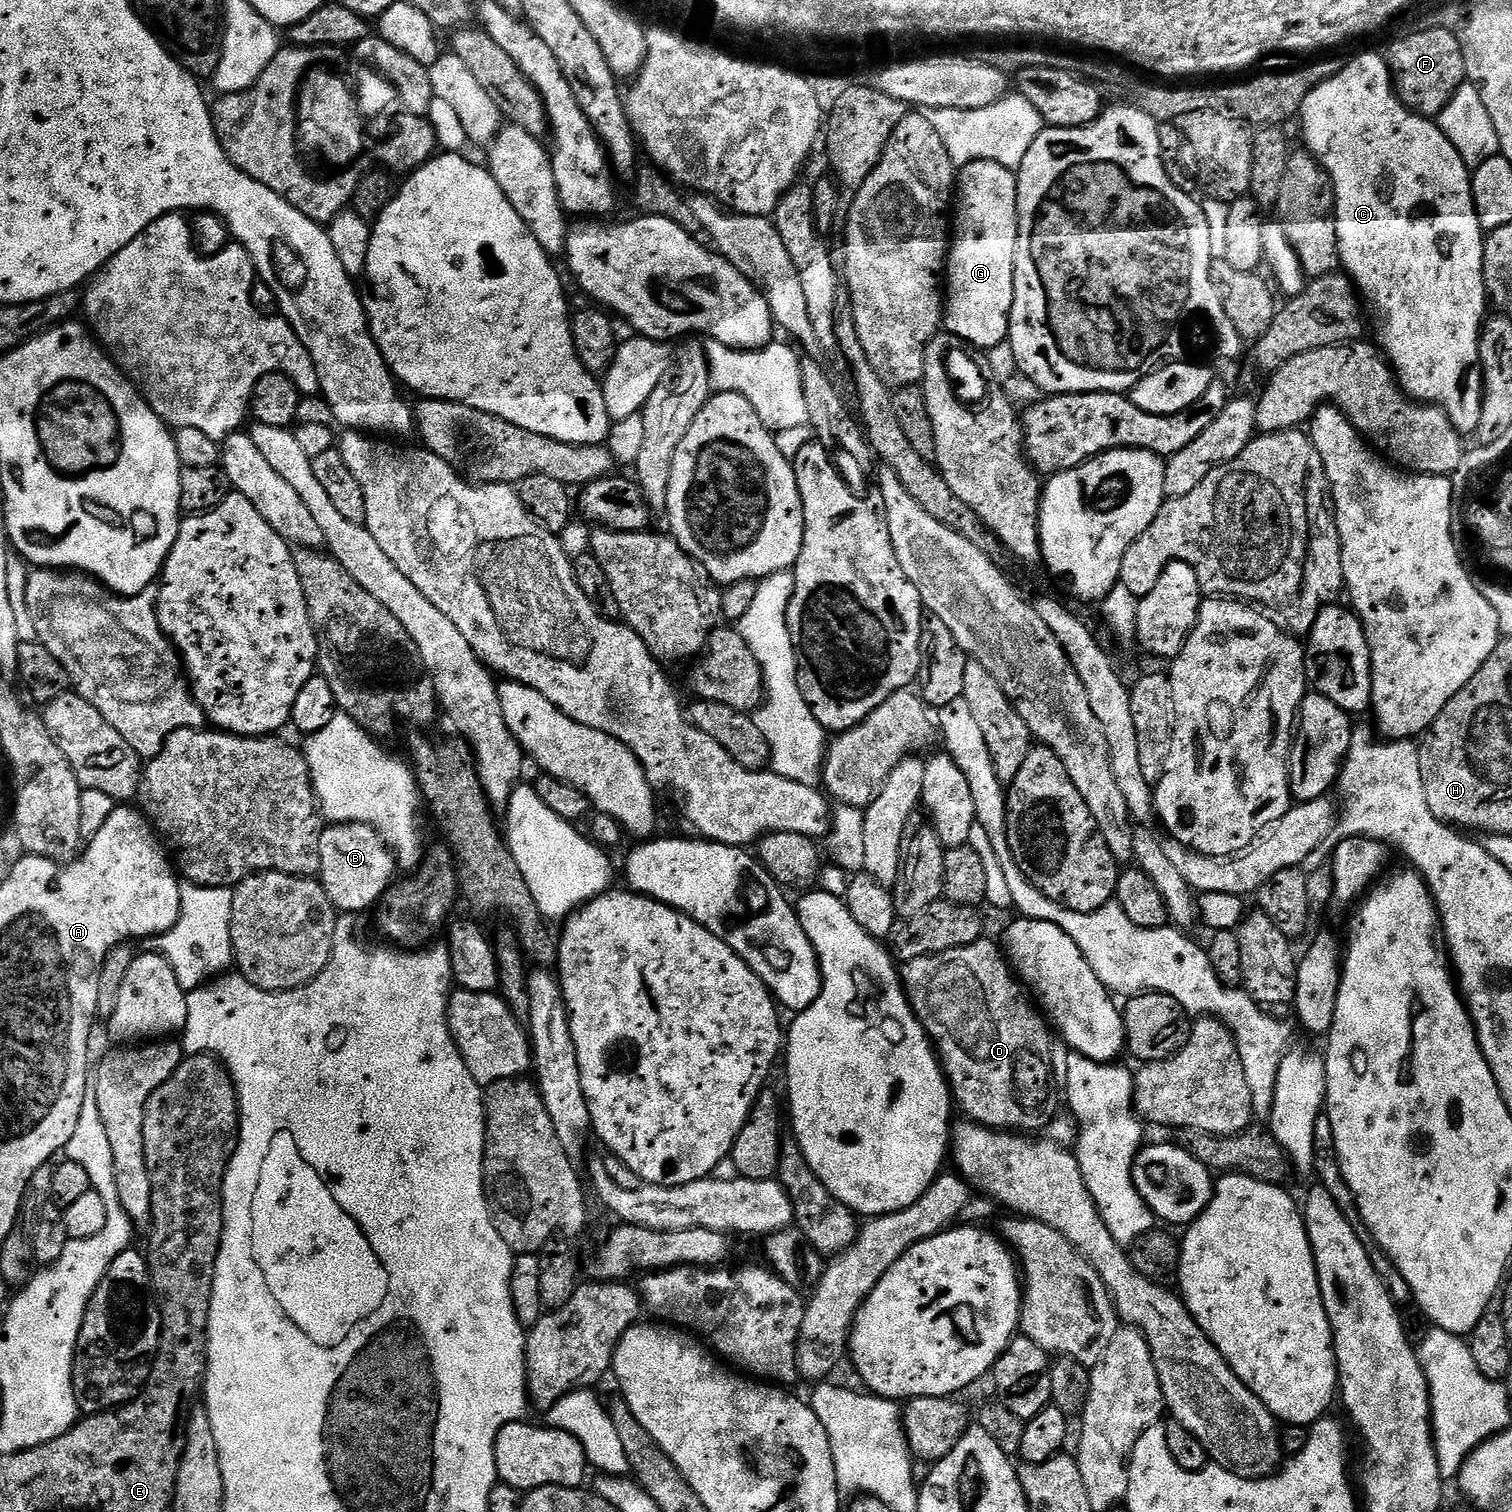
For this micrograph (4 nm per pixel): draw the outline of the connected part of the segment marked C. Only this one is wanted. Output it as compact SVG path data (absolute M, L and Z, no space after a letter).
M1364 52L1361 56L1356 56L1348 65L1341 67L1329 80L1323 80L1321 84L1316 85L1306 94L1304 104L1300 107L1298 113L1298 121L1300 120L1300 128L1304 131L1304 144L1303 147L1315 157L1317 163L1321 165L1328 172L1329 179L1332 180L1332 195L1334 197L1334 219L1336 221L1336 252L1340 255L1339 267L1346 273L1348 279L1354 285L1357 293L1362 297L1363 303L1372 307L1372 312L1376 315L1376 337L1374 337L1375 343L1378 345L1381 353L1386 357L1389 364L1392 365L1392 370L1396 374L1396 379L1400 381L1400 387L1417 402L1423 402L1430 404L1443 410L1445 415L1448 416L1453 427L1457 432L1461 434L1475 433L1478 422L1482 418L1482 373L1478 367L1480 363L1480 334L1482 331L1482 325L1485 323L1486 315L1484 316L1484 307L1489 307L1490 301L1487 292L1484 290L1484 242L1486 239L1486 233L1483 228L1480 227L1478 222L1478 214L1476 213L1476 207L1472 201L1472 178L1470 175L1470 169L1462 162L1462 158L1458 154L1458 150L1454 150L1454 146L1446 138L1446 134L1442 134L1439 123L1435 119L1419 116L1417 112L1411 112L1405 104L1400 100L1396 94L1394 87L1394 77L1391 72L1388 71L1388 62L1383 55L1380 56L1376 52Z

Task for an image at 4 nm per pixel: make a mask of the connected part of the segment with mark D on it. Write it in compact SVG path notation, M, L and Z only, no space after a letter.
M981 938L975 940L970 946L962 946L954 950L946 950L942 954L923 956L917 960L907 961L902 968L904 993L908 995L908 1005L911 1006L912 1013L920 1019L921 1026L924 1027L925 1032L928 1033L928 1039L935 1047L940 1067L943 1068L944 1075L948 1077L955 1103L959 1107L960 1104L964 1107L964 1112L968 1115L965 1117L971 1118L975 1123L983 1124L986 1128L1019 1130L1024 1134L1032 1134L1035 1133L1032 1132L1035 1128L1043 1129L1046 1124L1044 1103L1048 1100L1048 1064L1044 1061L1044 1056L1048 1056L1052 1052L1053 1033L1050 1031L1049 1021L1042 1015L1041 1009L1033 1003L1029 993L1022 987L1021 981L1014 975L1001 945L997 941L995 944L994 941L988 939Z

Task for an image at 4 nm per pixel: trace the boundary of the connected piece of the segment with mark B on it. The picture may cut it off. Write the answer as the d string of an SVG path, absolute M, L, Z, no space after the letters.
M329 823L321 831L318 879L330 902L341 913L371 909L388 891L395 872L398 872L398 864L391 847L370 825Z

